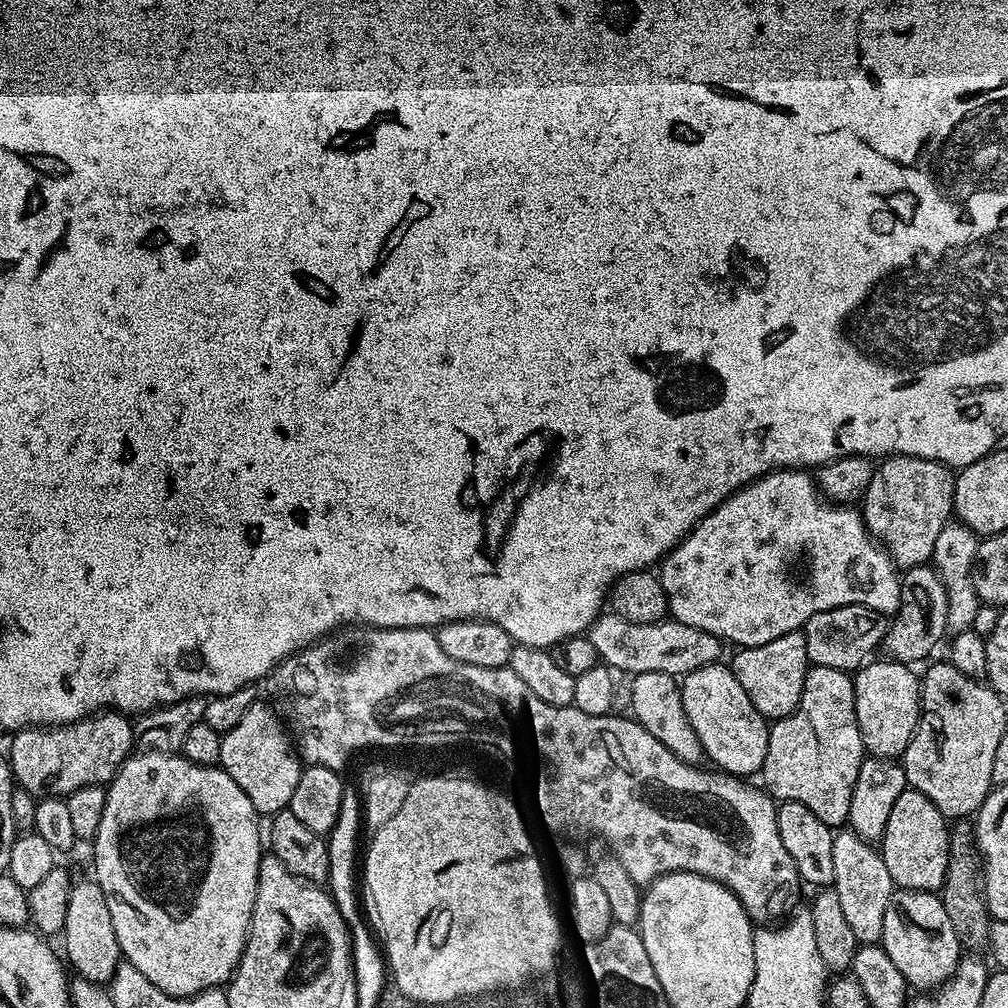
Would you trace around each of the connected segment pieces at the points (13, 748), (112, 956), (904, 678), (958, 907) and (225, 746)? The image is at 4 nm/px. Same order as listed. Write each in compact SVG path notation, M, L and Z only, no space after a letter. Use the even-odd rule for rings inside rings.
M101 710L72 724L21 728L6 749L13 781L37 798L67 798L82 786L108 785L134 752L132 724L128 720L131 719L125 713Z
M77 879L73 883L66 906L66 922L62 939L64 939L65 952L63 955L66 957L71 971L73 968L79 979L103 985L107 985L111 981L117 966L122 962L122 957L118 938L114 934L114 921L110 918L110 906L106 906L104 892L95 879Z
M891 658L883 659L877 664L869 662L855 673L858 730L868 756L900 758L920 721L921 677L917 673L915 676L907 664Z
M960 822L951 829L948 838L948 866L942 889L942 899L946 906L946 915L954 922L961 945L968 950L980 950L989 943L992 934L992 915L984 900L984 870L980 850L976 847L976 837L971 823Z
M263 703L252 704L250 710L242 714L238 726L221 735L219 767L230 774L238 786L242 786L242 794L250 798L257 813L271 814L285 811L290 798L294 798L294 786L298 786L302 761L285 721L267 703Z

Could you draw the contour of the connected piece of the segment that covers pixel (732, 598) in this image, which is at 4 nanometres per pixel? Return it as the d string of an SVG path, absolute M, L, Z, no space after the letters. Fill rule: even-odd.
M778 468L767 472L766 475L759 476L757 480L747 484L745 488L727 496L709 516L702 517L694 525L686 539L677 548L673 548L664 557L659 565L658 575L668 595L671 619L682 622L686 626L694 626L698 630L706 630L710 634L720 637L729 645L736 644L737 649L766 646L766 642L774 642L774 638L782 638L782 634L799 632L816 612L834 610L838 606L861 604L881 614L895 614L900 611L902 599L902 576L898 571L898 565L883 543L868 531L868 525L864 523L861 509L856 506L849 506L844 502L833 502L825 498L814 479L813 473L799 468Z

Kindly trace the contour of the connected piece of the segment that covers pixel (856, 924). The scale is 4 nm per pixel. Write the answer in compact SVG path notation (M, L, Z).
M840 830L834 835L834 887L845 911L846 920L853 927L857 943L861 945L877 944L880 941L885 922L886 909L890 904L890 898L896 891L893 879L890 878L890 870L886 870L886 862L882 858L879 847L875 843L864 840L853 830Z

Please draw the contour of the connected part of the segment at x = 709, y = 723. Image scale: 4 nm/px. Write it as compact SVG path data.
M727 663L711 664L694 670L690 675L683 677L680 685L680 693L683 696L683 706L704 746L707 759L713 760L719 771L727 772L730 776L752 778L759 773L764 766L766 750L768 749L769 721L750 702L750 694L742 690L742 682L732 673Z

